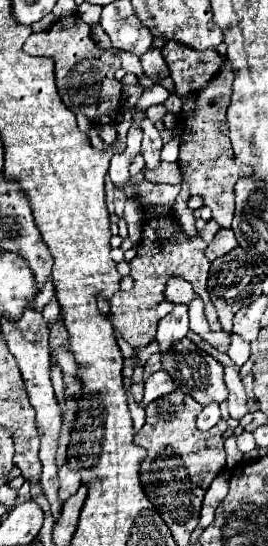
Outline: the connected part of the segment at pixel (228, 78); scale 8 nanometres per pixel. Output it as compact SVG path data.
M225 57L221 71L197 93L193 93L195 99L195 111L185 113L181 111L177 115L177 123L181 127L179 139L179 169L183 175L183 181L189 185L191 195L199 195L203 203L213 211L213 219L219 223L219 227L231 227L231 219L235 213L235 183L241 177L251 177L251 167L239 165L235 161L235 153L231 151L231 141L227 135L227 119L225 111L231 99L231 83L233 83L233 71L231 61Z

